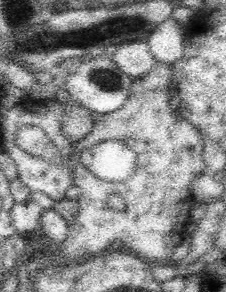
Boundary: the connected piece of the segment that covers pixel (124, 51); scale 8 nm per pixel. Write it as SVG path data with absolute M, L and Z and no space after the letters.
M137 40L118 45L111 57L117 67L133 80L149 73L156 63L147 41Z

